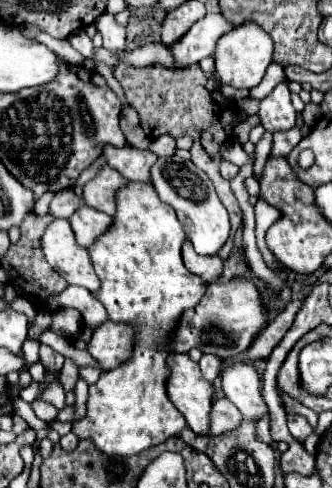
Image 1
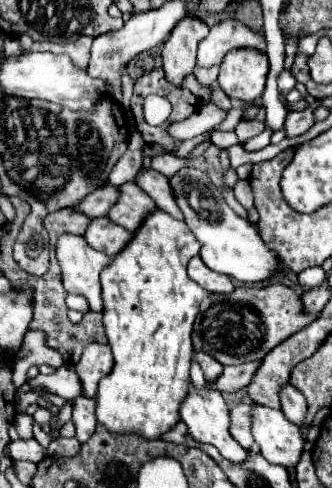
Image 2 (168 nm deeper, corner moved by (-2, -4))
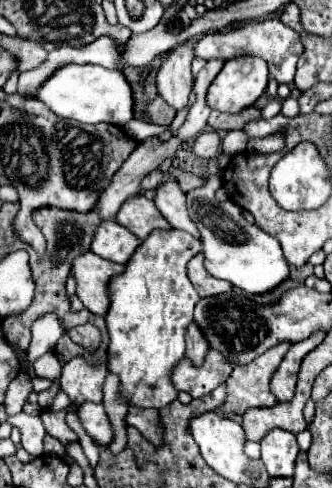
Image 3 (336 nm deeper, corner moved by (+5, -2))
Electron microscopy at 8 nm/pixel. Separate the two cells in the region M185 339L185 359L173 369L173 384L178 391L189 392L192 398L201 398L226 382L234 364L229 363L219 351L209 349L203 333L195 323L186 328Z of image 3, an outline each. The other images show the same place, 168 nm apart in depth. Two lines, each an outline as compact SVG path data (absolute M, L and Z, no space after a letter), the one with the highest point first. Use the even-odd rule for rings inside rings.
M195 323L189 324L186 328L186 354L185 357L190 360L194 366L202 366L210 349L207 341L200 332Z
M210 349L202 366L194 366L186 357L181 360L173 369L173 384L178 391L189 392L192 398L201 398L226 382L233 367L234 364L229 363L223 354Z

